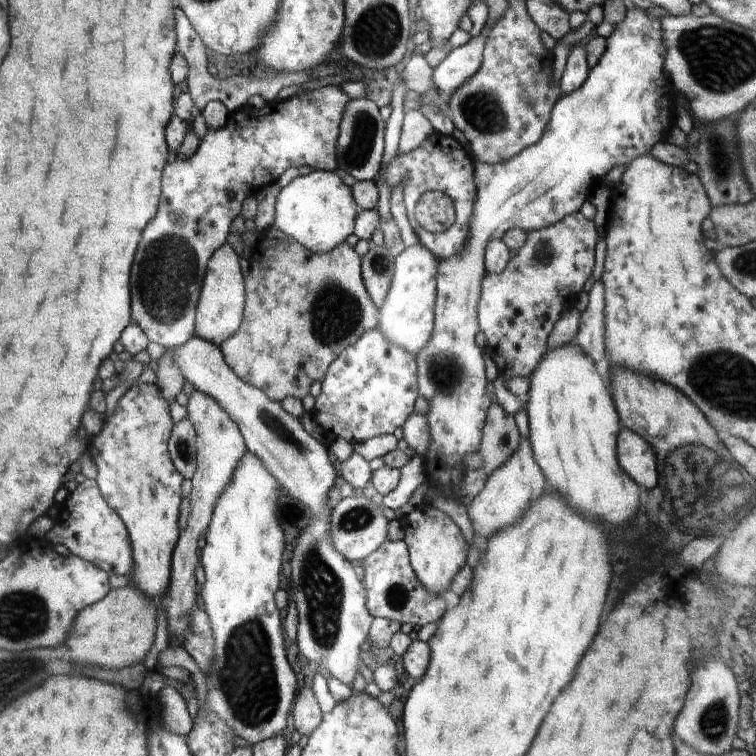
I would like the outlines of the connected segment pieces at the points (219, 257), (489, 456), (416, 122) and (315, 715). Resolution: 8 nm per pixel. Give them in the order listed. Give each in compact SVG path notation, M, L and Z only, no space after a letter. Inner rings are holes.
M231 239L212 254L199 294L195 312L195 334L218 346L238 330L243 317L245 278L242 276L238 263L240 252L235 239Z
M492 403L481 430L481 440L478 452L483 458L483 466L480 469L488 478L519 449L522 437L514 415L506 413L498 403Z
M404 109L397 156L412 152L432 134L432 131L434 130L429 118L424 116L421 110Z
M305 685L295 696L292 708L295 729L301 734L309 735L321 721L321 710L313 688Z

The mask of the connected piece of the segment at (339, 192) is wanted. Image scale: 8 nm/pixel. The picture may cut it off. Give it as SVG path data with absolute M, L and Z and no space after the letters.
M313 170L309 174L298 175L292 182L283 188L278 188L275 205L275 221L273 225L282 233L292 237L294 241L304 245L310 253L327 253L342 244L353 234L355 220L360 213L360 208L354 200L351 187L346 185L335 171Z

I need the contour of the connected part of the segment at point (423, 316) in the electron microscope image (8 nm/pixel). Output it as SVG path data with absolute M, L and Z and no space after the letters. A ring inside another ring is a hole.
M422 243L405 247L395 257L395 269L391 285L378 311L378 328L387 336L390 345L401 346L416 356L429 341L433 331L435 300L437 295L436 273L439 260Z

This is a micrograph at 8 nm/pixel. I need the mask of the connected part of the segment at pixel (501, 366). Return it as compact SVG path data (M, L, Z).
M580 211L566 215L552 226L529 232L524 246L521 246L518 254L508 261L504 270L500 274L486 274L483 278L480 300L477 304L479 330L484 332L488 348L496 350L494 362L498 376L503 378L507 389L505 381L510 378L516 376L529 378L547 349L548 337L556 321L568 308L568 298L572 294L578 296L583 284L592 276L598 235L595 222L585 218Z

